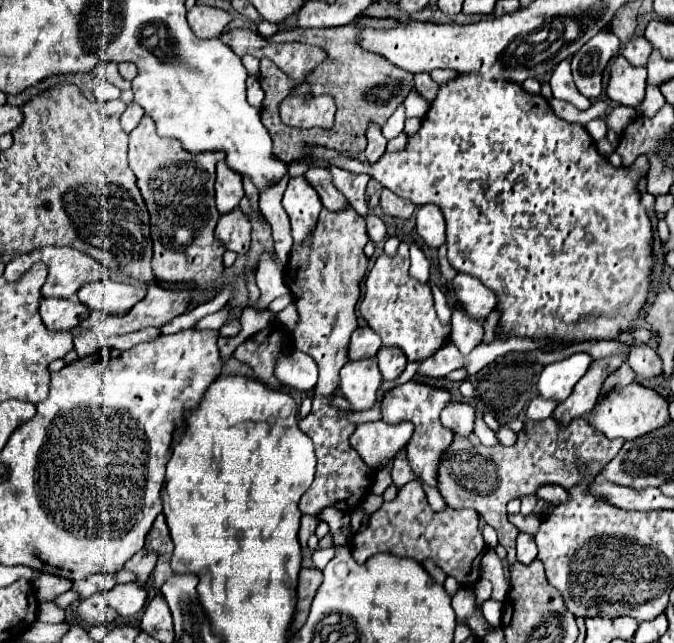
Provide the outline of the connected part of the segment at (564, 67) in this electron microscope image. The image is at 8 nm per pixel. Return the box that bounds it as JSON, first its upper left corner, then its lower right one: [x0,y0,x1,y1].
[550,56,592,110]

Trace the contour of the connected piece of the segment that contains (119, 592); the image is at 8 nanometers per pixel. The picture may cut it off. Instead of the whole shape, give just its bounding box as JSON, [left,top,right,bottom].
[104,582,148,618]

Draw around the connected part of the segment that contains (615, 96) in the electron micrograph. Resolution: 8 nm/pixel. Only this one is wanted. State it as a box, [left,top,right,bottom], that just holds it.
[606,56,646,108]

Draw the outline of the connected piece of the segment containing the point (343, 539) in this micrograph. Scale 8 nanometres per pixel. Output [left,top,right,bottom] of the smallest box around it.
[318,506,350,544]

